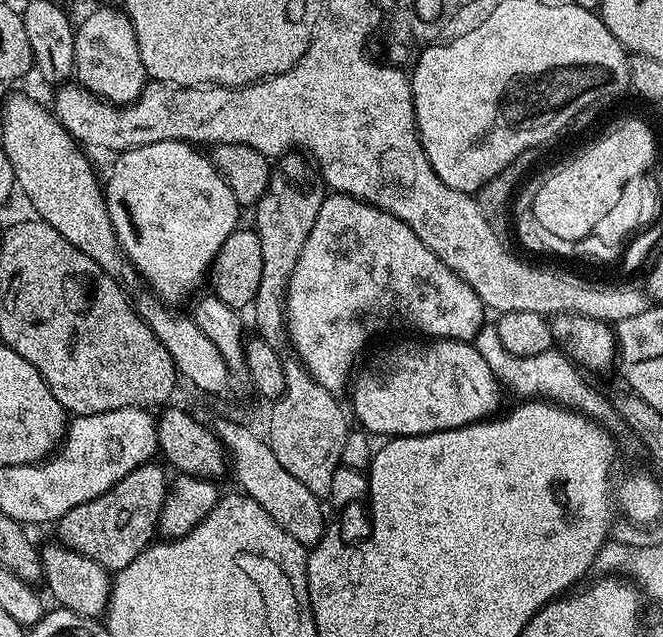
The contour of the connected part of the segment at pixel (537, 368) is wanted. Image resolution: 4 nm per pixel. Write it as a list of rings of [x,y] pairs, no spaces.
[[[494,326],[480,329],[474,341],[478,354],[494,370],[494,378],[500,381],[505,389],[517,392],[520,398],[543,398],[553,404],[561,404],[564,408],[571,408],[574,412],[581,412],[592,420],[599,420],[601,424],[611,425],[611,420],[617,419],[616,411],[612,408],[612,401],[607,395],[603,396],[596,388],[591,388],[584,381],[584,375],[573,361],[569,360],[563,351],[555,347],[546,350],[546,354],[534,354],[534,358],[518,358],[518,354],[510,354],[506,346],[502,346],[502,338]]]

